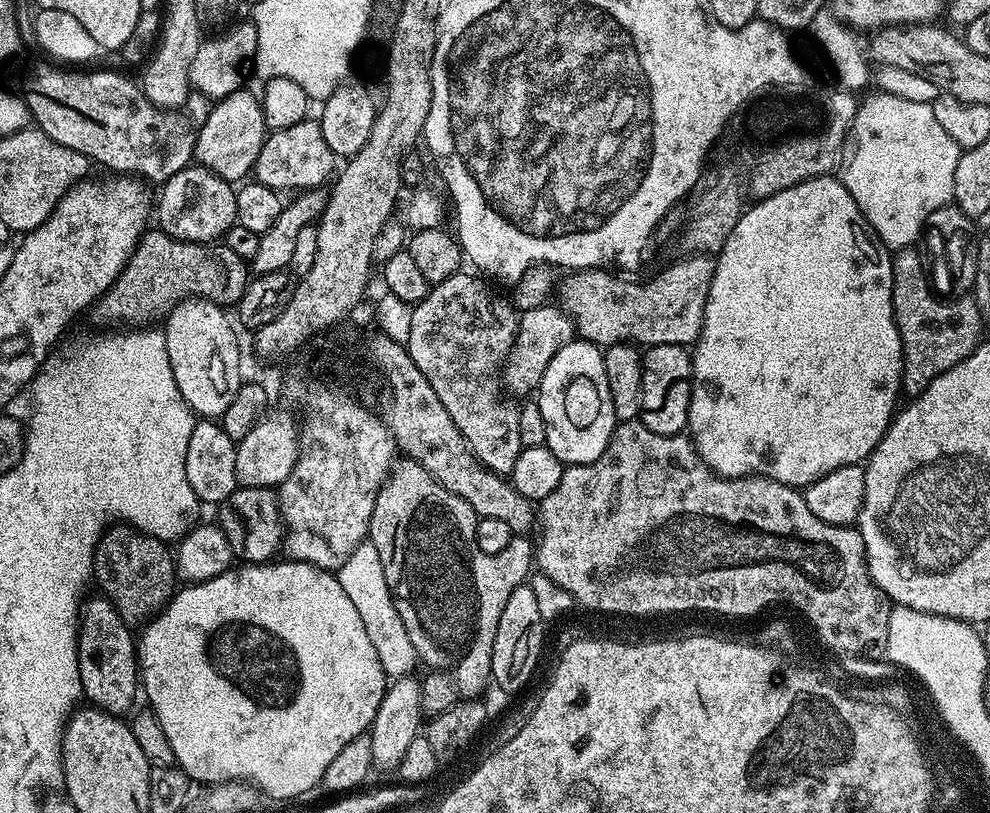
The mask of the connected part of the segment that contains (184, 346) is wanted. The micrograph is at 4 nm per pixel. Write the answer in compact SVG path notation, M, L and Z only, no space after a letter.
M189 298L176 305L162 328L166 354L170 354L170 370L174 370L174 382L188 407L200 418L223 417L242 383L240 344L224 312L227 311L214 302Z

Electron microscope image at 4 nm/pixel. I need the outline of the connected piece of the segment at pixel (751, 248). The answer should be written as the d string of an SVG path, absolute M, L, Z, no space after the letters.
M829 174L819 176L813 180L807 180L798 186L790 186L773 196L765 196L757 199L755 203L756 205L753 208L751 205L745 211L744 215L741 216L738 226L734 226L734 230L730 230L730 238L726 238L722 250L715 257L716 269L714 270L714 282L710 282L710 294L706 302L704 325L700 331L700 337L695 342L694 355L692 357L692 398L690 400L687 431L690 433L692 443L696 446L696 452L720 476L768 476L772 480L788 484L797 490L803 490L818 478L822 478L842 466L850 466L851 464L863 465L878 446L880 439L886 434L889 424L892 423L892 417L897 411L898 403L896 404L896 399L902 396L902 385L904 383L904 346L900 341L900 331L896 325L896 315L892 309L893 253L880 240L879 234L874 231L870 222L860 212L858 204L846 186L835 175Z

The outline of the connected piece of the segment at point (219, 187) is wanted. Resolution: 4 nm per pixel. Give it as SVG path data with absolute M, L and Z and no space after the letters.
M189 166L178 170L163 181L161 188L160 205L154 208L154 216L160 219L159 231L195 244L211 244L236 223L236 188L208 168Z

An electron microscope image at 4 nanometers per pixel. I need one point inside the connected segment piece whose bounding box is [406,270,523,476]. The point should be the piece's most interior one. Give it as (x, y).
(462, 317)

